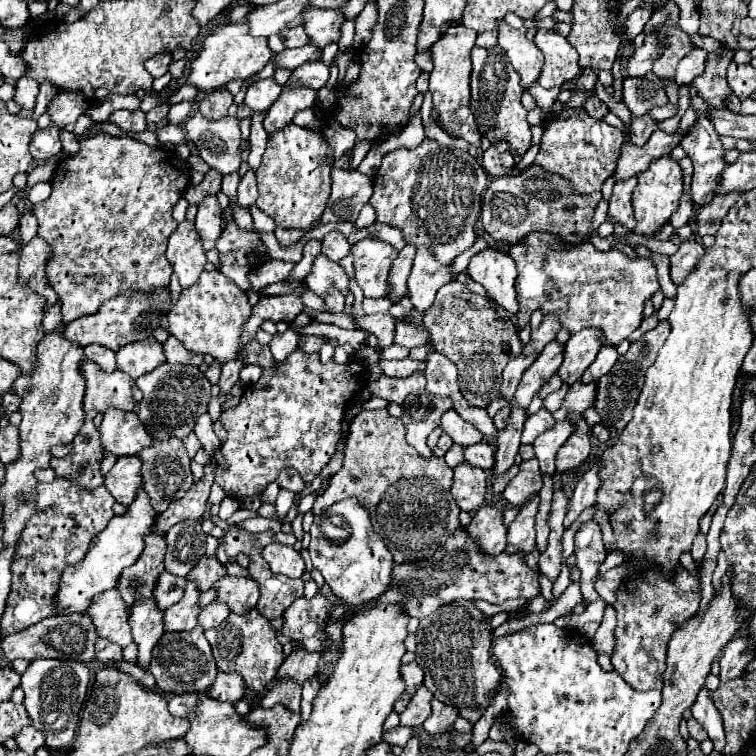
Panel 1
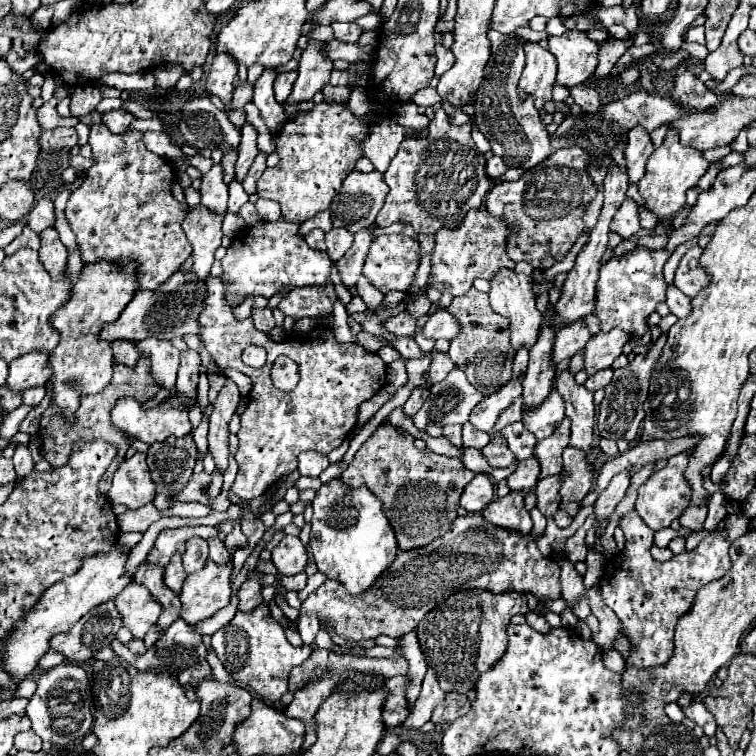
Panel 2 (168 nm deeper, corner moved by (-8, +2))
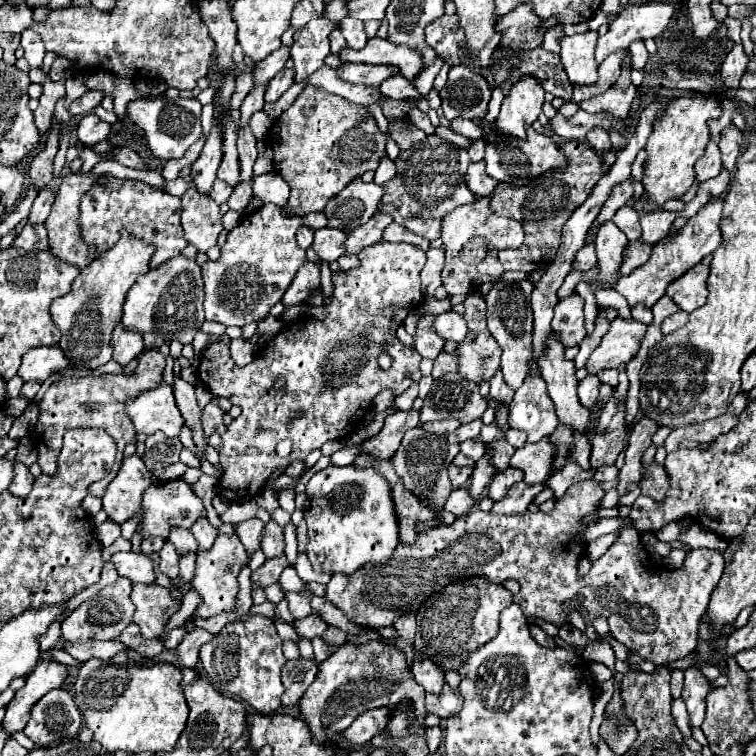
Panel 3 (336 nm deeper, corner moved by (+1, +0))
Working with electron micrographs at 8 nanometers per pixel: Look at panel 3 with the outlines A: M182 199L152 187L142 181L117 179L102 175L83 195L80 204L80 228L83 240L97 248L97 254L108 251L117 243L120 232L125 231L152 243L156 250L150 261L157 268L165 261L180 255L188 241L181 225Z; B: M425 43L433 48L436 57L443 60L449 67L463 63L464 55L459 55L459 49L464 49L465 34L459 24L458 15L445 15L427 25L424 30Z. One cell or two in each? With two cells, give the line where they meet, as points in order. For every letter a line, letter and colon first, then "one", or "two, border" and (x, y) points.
A: one
B: one

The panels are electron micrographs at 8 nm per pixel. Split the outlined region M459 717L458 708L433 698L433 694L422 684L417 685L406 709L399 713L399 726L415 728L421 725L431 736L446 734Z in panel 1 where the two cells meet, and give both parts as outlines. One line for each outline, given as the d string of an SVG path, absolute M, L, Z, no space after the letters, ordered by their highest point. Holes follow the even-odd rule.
M422 684L417 685L413 697L410 698L406 709L399 713L399 726L408 726L410 728L423 725L424 721L431 715L433 694Z
M433 698L431 705L431 715L424 721L422 727L431 736L448 733L453 728L456 718L459 717L458 708L455 705L448 705L438 701L436 698Z

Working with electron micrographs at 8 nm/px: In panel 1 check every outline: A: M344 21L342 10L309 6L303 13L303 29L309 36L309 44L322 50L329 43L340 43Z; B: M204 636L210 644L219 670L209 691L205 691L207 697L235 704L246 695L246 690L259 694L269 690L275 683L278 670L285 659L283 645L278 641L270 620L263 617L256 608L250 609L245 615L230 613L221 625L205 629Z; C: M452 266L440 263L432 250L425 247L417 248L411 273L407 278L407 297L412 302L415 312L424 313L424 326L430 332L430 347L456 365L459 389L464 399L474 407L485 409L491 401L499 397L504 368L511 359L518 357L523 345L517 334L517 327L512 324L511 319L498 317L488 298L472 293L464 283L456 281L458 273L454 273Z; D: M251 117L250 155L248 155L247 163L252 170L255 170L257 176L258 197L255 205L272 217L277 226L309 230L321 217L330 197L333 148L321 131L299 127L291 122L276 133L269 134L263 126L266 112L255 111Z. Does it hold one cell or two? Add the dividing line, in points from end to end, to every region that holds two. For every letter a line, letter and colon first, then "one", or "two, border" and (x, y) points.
A: one
B: two, border (219, 671), (236, 672), (247, 689)
C: two, border (455, 280), (444, 284), (435, 293), (431, 305), (424, 313)
D: two, border (269, 134), (260, 164), (256, 170)

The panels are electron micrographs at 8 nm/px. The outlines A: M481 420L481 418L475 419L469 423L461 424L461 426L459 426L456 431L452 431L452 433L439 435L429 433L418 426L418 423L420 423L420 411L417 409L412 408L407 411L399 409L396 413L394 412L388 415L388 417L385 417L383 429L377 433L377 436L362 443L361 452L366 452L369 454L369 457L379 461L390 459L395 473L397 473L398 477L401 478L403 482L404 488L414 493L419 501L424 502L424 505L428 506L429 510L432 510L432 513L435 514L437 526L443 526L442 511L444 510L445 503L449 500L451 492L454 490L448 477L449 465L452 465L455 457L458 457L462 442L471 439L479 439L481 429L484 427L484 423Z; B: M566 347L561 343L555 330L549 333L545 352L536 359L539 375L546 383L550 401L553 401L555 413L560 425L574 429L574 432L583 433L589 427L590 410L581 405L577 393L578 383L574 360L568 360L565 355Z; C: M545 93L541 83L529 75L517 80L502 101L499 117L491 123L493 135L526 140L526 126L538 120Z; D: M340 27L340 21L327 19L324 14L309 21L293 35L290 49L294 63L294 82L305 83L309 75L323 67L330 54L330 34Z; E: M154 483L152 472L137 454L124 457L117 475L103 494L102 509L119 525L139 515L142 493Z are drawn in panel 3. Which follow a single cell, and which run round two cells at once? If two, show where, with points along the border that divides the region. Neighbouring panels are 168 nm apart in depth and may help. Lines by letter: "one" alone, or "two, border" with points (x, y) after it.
A: two, border (418, 426), (413, 426), (402, 436), (398, 447), (390, 457), (391, 459)
B: one
C: one
D: one
E: one

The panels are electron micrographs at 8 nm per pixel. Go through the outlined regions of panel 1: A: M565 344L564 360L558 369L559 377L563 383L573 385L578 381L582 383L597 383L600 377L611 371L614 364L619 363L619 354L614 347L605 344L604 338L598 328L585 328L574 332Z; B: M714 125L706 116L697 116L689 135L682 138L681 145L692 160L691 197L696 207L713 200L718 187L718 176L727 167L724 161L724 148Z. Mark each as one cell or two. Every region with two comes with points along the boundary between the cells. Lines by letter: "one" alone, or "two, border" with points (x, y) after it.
A: two, border (605, 344), (583, 371), (580, 377), (581, 380)
B: one

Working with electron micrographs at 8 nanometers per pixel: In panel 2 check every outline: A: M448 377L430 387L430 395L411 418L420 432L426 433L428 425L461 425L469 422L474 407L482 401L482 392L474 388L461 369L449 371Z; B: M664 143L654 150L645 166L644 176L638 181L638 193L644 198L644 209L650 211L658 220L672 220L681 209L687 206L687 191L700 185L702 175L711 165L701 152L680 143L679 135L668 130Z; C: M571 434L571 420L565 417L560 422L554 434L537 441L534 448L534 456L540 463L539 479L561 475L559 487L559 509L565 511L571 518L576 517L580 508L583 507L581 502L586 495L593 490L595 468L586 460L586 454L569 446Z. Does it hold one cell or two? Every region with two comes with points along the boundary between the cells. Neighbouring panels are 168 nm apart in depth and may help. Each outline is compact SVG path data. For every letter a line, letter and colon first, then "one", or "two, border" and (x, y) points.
A: one
B: one
C: two, border (568, 445), (561, 455), (561, 474)

